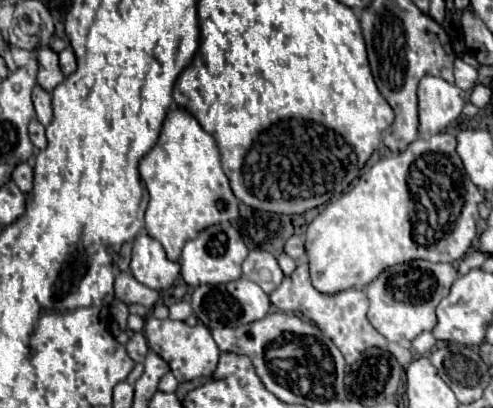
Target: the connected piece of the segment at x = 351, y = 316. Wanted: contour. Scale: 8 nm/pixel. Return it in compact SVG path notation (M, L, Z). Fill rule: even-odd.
M300 261L298 267L294 269L294 273L286 275L282 285L278 289L274 289L270 293L270 301L276 309L284 311L284 313L302 313L304 317L308 317L312 323L318 325L318 329L328 337L332 339L332 343L342 351L344 359L348 365L352 365L364 349L368 347L382 347L382 349L388 349L392 355L396 355L398 363L402 367L406 367L414 355L402 347L398 347L396 343L388 343L372 325L370 321L366 319L366 311L368 311L368 299L364 295L364 291L358 291L358 289L346 289L346 291L338 291L338 293L332 293L332 295L324 295L320 291L316 291L312 287L312 281L310 281L310 271L308 271L308 261Z

